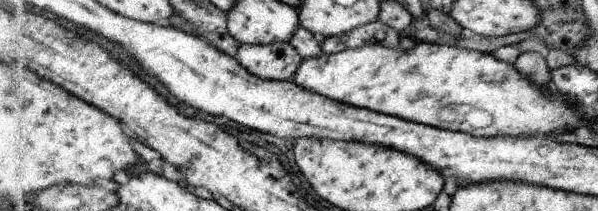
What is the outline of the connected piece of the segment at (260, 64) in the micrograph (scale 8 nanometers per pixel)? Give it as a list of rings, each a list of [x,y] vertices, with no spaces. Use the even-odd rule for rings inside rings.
[[[289,42],[245,44],[240,48],[238,58],[252,74],[271,81],[293,81],[295,70],[299,69],[303,61]]]

